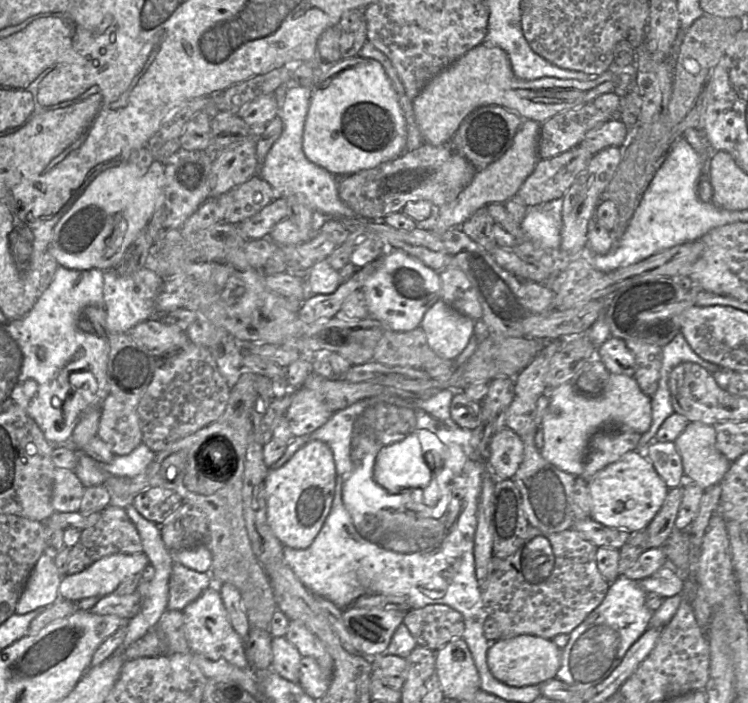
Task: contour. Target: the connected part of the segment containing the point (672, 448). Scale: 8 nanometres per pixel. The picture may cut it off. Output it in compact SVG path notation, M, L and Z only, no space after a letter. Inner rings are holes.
M653 441L641 451L669 489L678 487L686 481L682 457L674 442Z

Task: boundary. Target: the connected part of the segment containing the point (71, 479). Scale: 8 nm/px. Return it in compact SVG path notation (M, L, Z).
M56 468L52 505L57 512L79 512L85 487L73 470Z

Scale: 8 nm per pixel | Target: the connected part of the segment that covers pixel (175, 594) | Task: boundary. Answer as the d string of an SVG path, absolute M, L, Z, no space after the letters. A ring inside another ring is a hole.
M173 561L169 578L168 610L183 610L207 588L217 585L210 572L198 572Z

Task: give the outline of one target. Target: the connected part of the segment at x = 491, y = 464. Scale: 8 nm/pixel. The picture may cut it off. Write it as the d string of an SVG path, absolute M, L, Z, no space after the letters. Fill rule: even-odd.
M508 428L493 435L489 444L488 467L498 480L513 478L523 460L522 438Z

